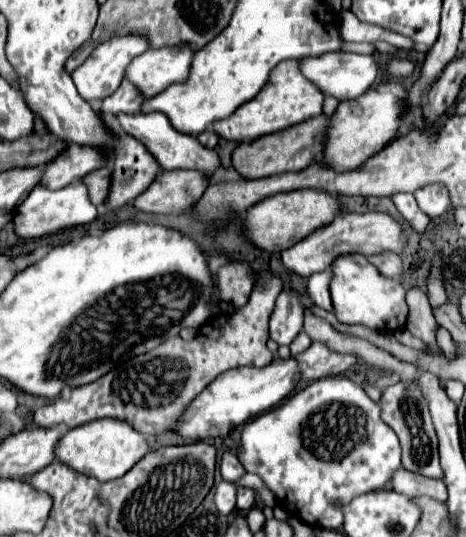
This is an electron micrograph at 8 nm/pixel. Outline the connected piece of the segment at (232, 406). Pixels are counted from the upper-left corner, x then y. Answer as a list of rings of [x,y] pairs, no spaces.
[[[294,358],[288,360],[272,360],[264,368],[232,368],[222,372],[222,376],[214,378],[186,408],[186,412],[178,418],[174,432],[190,440],[204,438],[224,438],[232,428],[244,424],[246,420],[270,410],[276,406],[290,390],[298,384],[298,364]]]

